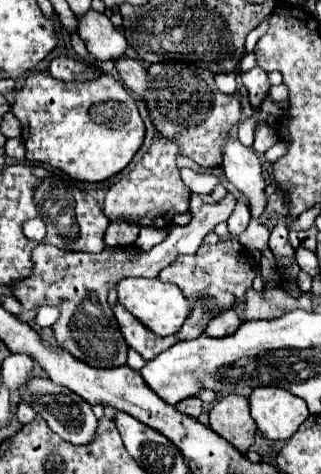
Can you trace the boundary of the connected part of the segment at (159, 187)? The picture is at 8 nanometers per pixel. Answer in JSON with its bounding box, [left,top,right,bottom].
[103,130,189,228]

